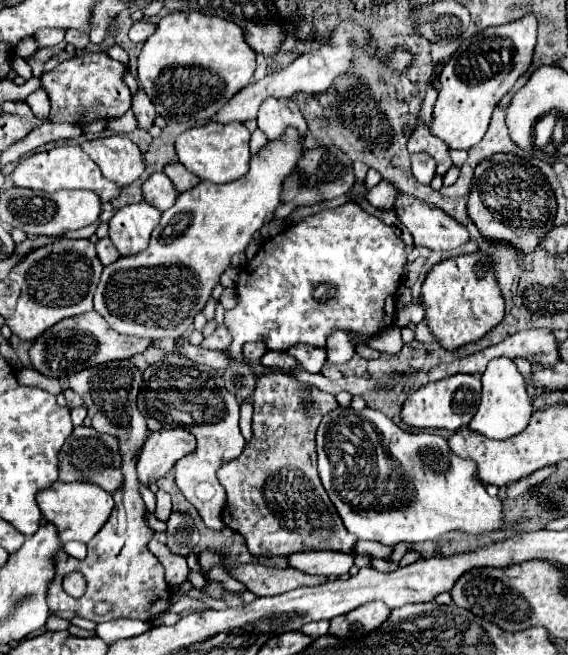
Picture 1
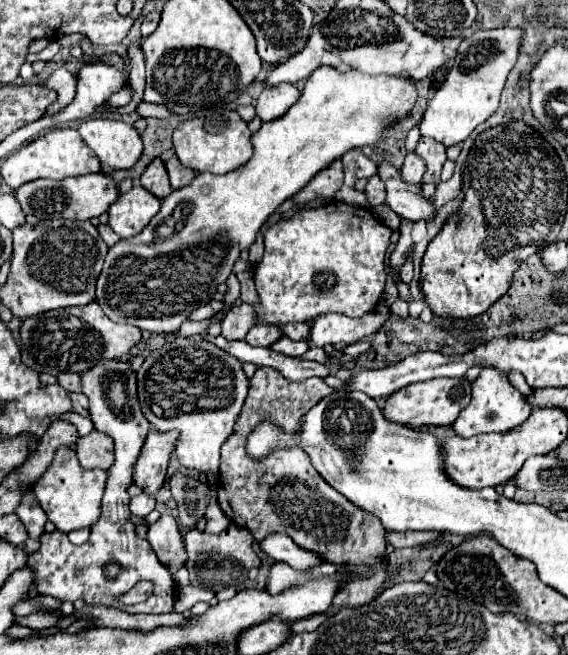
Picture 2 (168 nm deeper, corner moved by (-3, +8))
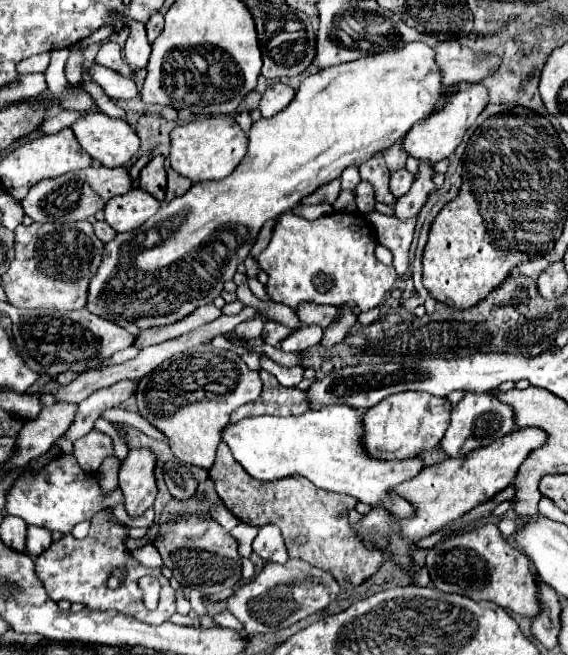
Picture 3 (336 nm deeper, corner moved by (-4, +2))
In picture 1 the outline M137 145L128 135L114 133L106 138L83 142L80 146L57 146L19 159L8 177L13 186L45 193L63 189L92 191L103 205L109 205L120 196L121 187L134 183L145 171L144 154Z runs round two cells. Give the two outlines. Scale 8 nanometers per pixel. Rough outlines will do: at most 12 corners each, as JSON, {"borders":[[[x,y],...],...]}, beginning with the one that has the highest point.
{"borders":[[[126,134],[80,148],[110,182],[127,187],[142,176],[144,154]],[[78,144],[19,159],[11,184],[45,193],[120,196]]]}

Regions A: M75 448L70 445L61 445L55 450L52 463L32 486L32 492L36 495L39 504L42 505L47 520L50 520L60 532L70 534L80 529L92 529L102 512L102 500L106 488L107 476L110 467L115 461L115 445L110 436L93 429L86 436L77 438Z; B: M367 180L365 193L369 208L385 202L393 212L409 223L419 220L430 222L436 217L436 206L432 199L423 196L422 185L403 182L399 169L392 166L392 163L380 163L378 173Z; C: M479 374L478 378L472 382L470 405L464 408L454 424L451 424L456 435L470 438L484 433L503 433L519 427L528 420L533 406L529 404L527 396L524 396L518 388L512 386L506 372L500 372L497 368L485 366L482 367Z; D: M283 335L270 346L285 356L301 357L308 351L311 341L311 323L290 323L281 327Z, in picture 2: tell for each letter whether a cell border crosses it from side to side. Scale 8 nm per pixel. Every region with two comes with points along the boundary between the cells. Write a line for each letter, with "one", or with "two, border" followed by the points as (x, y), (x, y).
A: two, border (74, 448), (77, 461), (84, 468), (98, 468), (107, 471)
B: two, border (377, 173), (385, 185), (386, 202)
C: one
D: two, border (283, 335), (296, 341), (307, 340), (309, 342)

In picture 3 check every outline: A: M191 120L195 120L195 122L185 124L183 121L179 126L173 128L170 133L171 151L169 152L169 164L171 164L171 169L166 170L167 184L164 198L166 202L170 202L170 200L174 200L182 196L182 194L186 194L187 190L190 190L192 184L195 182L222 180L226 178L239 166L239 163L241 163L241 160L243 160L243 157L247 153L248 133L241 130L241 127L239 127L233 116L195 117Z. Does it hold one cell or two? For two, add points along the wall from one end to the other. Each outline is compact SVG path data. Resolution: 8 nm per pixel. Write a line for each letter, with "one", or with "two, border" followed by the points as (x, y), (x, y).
A: two, border (171, 169), (188, 177), (193, 182)

